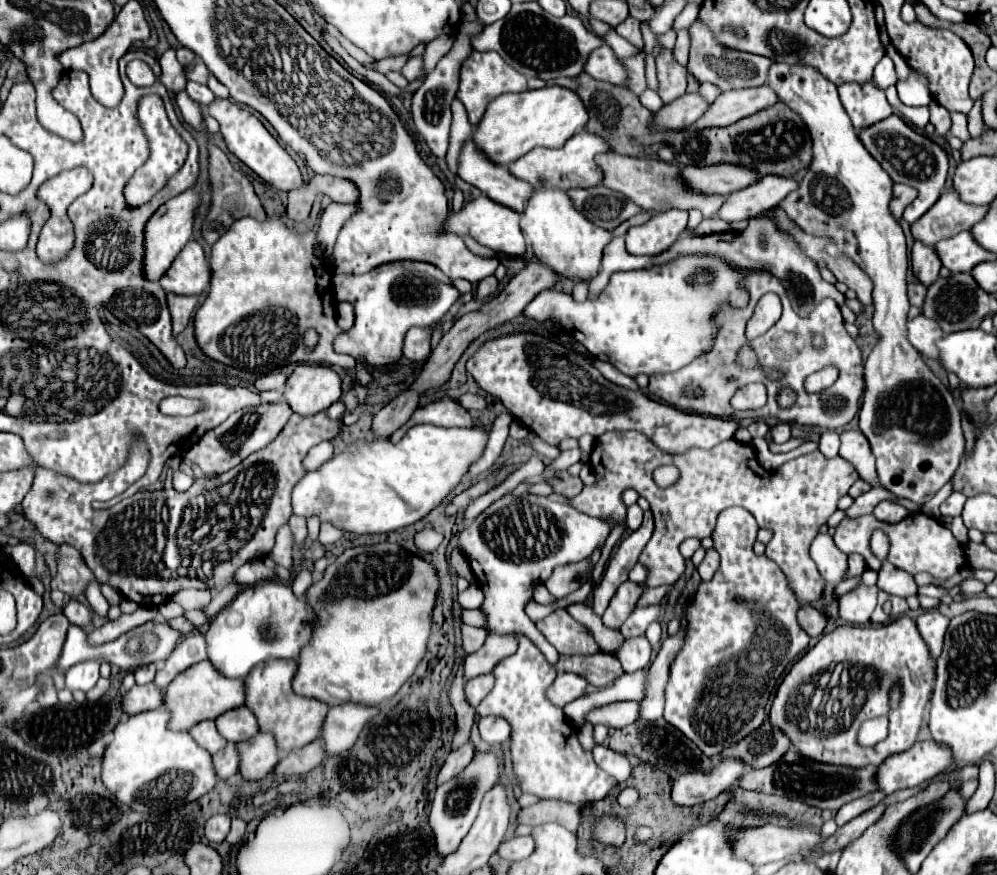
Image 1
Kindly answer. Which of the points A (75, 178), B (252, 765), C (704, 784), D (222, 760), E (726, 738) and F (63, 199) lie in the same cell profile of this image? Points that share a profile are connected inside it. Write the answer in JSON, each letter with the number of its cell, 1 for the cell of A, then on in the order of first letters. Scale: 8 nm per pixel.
{"A":1,"B":2,"C":3,"D":4,"E":5,"F":1}

